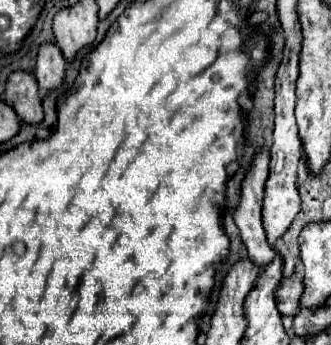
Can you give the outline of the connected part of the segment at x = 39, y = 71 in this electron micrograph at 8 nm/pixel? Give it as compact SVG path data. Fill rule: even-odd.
M54 42L40 44L36 56L36 70L34 70L40 90L48 92L52 88L58 88L64 80L64 70L66 70L66 60L60 48Z

